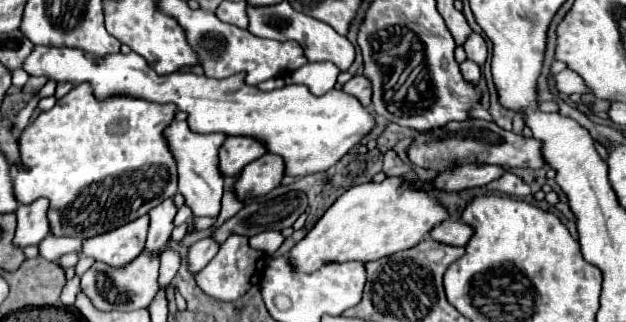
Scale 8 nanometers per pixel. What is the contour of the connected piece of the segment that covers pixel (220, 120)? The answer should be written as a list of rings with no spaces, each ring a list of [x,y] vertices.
[[[34,47],[30,57],[22,63],[22,69],[28,75],[54,79],[56,83],[68,81],[72,85],[80,85],[84,81],[92,83],[92,89],[96,97],[110,97],[110,95],[134,95],[146,101],[154,103],[176,103],[180,111],[188,113],[188,125],[190,129],[198,133],[212,133],[220,131],[226,135],[244,135],[254,137],[266,143],[270,153],[278,153],[286,161],[286,175],[312,175],[318,171],[330,169],[336,161],[340,161],[356,143],[362,141],[364,135],[368,135],[376,121],[368,107],[364,107],[354,95],[342,91],[342,89],[330,89],[326,95],[316,97],[310,93],[306,85],[286,85],[282,89],[274,91],[260,91],[256,87],[250,87],[242,83],[242,75],[234,75],[230,79],[210,79],[206,75],[194,75],[194,73],[172,73],[172,75],[156,75],[154,69],[138,55],[138,53],[116,53],[110,57],[104,57],[100,61],[88,59],[78,49],[54,49],[54,47]]]

